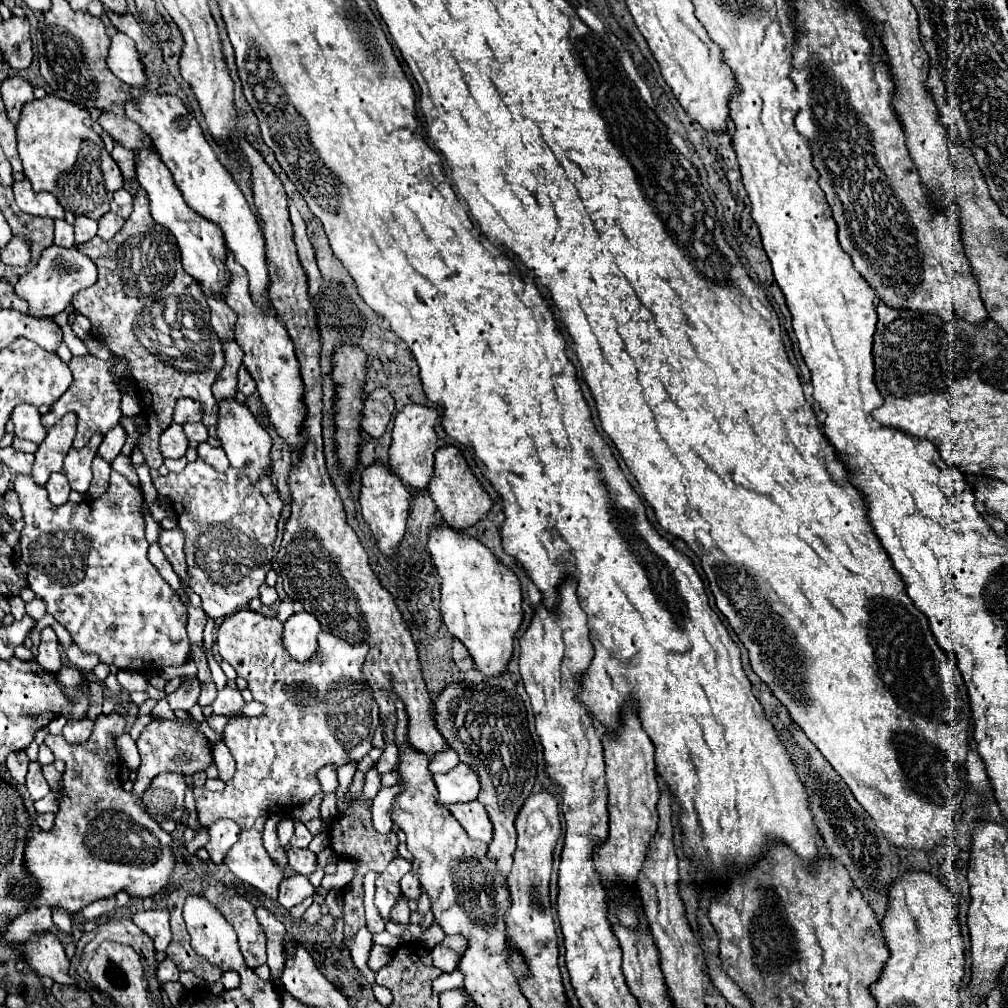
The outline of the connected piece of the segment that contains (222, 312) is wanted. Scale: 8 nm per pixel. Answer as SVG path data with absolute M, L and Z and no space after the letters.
M208 297L208 305L212 311L212 327L220 337L220 341L222 343L234 341L234 323L236 323L234 311L226 305L224 299L216 299L216 297Z

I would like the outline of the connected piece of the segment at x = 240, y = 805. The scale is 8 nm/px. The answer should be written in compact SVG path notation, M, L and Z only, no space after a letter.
M240 609L240 611L232 613L232 615L228 615L228 617L224 619L224 623L220 625L220 629L218 629L218 633L216 633L216 647L218 647L220 657L222 657L224 661L228 661L228 663L234 667L238 676L246 679L248 689L250 689L252 695L254 695L254 701L264 703L266 709L264 709L264 713L262 713L260 717L234 717L234 719L226 725L226 729L224 729L224 743L228 745L228 749L230 749L230 753L232 753L232 757L234 757L234 761L236 761L236 773L234 773L234 777L226 783L226 789L220 791L220 793L214 793L214 791L208 791L208 789L194 789L200 825L210 827L210 825L212 825L214 821L218 821L218 819L232 819L232 821L236 821L236 823L240 825L240 839L236 841L236 847L232 847L230 853L224 855L224 865L226 865L240 881L252 885L254 889L258 889L260 893L264 893L264 895L268 895L268 897L272 897L272 899L278 897L278 885L280 885L280 881L282 881L284 875L282 875L282 871L272 863L270 855L268 855L266 849L262 847L262 829L264 829L266 819L268 819L270 815L274 815L274 813L286 813L286 811L292 811L292 809L296 809L296 807L306 805L306 803L320 791L320 781L318 781L316 773L318 773L324 765L340 767L340 765L346 765L346 763L350 763L350 761L352 761L352 763L358 763L358 761L372 749L372 737L374 737L374 731L376 731L376 727L378 727L378 713L380 713L380 711L378 711L378 705L376 705L376 701L374 701L372 689L370 689L370 685L364 681L364 675L362 675L362 663L364 663L364 657L366 657L366 653L368 653L368 647L366 647L366 645L350 645L350 643L344 641L342 637L336 637L336 635L332 635L332 633L322 633L320 639L318 639L318 651L316 651L316 655L314 655L310 661L306 661L306 663L299 663L292 659L284 648L281 640L282 631L283 623L278 619L265 617L256 611L252 611L252 609Z

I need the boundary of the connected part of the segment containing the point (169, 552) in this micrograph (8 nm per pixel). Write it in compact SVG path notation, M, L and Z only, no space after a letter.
M174 527L172 531L164 531L160 533L160 539L158 539L166 559L170 561L170 565L174 567L174 573L180 577L180 581L188 587L188 573L186 573L186 561L184 561L184 533L180 531L180 527Z

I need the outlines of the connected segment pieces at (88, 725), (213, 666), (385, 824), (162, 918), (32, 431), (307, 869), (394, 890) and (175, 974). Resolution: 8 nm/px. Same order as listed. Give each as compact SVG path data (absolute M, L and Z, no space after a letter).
M84 717L78 721L68 721L62 733L64 733L64 739L68 743L84 743L92 735L92 727L94 727L94 721Z
M204 649L204 653L207 657L207 662L212 674L212 678L214 679L214 682L216 683L217 689L223 689L227 685L227 677L222 671L219 663L215 660L212 653L208 653L206 649Z
M386 787L380 789L376 799L372 801L372 825L378 833L392 831L392 799L400 793L400 787Z
M140 911L132 915L132 921L154 941L156 951L166 951L170 945L170 915L168 911Z
M18 405L14 407L12 411L12 423L14 423L14 431L18 437L22 439L28 439L28 441L34 441L34 443L42 443L46 433L42 423L40 423L40 413L36 407L32 405Z
M292 847L292 849L288 851L288 863L290 863L290 867L292 867L296 873L308 877L310 873L314 873L316 855L314 855L312 851L308 851L308 849L296 849L296 847Z
M396 857L386 871L376 879L376 907L384 919L390 919L390 911L400 897L400 879L410 871L410 863L402 857Z
M164 959L164 961L158 965L158 981L160 981L160 983L178 981L178 977L180 977L180 971L178 971L178 967L176 967L172 961Z

